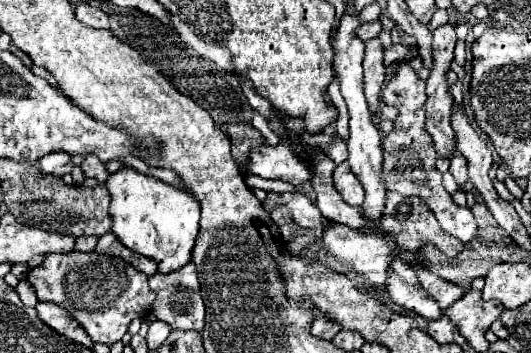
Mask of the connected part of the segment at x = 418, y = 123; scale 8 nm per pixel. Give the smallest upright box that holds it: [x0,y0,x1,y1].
[382,64,478,242]

